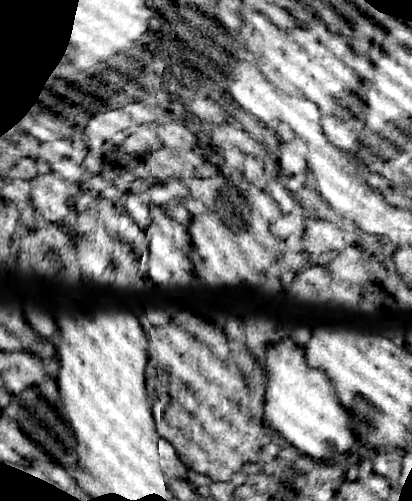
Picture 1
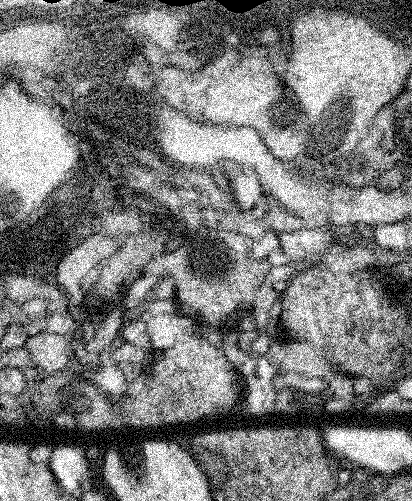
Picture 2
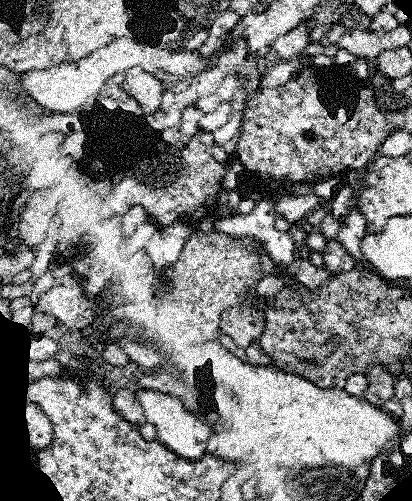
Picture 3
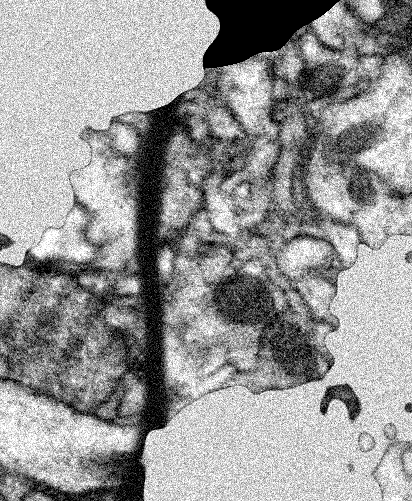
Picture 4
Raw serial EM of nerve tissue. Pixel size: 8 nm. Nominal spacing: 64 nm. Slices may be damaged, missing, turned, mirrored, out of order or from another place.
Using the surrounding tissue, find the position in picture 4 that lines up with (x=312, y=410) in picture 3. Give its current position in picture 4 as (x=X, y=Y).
(x=19, y=415)

